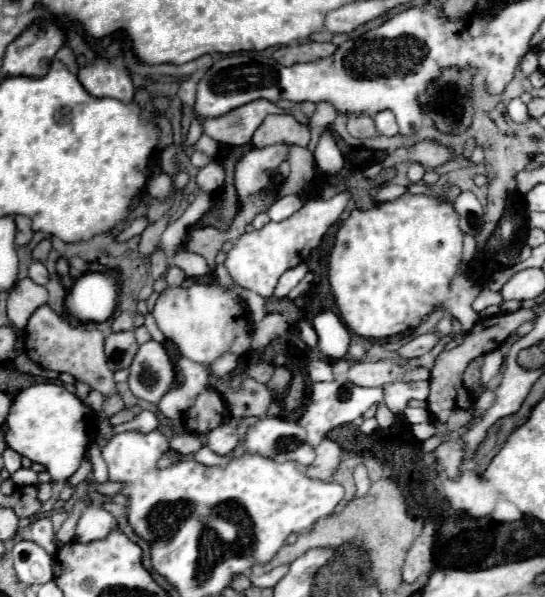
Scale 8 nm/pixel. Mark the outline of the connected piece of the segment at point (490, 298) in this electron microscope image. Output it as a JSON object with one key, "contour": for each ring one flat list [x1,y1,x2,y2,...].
{"contour":[[482,290,480,296,478,296,476,302,474,302,474,310,476,310,476,312,482,312,484,308,488,308,488,306,492,306,492,304,502,304,502,302,504,302,504,300,502,300,502,294,500,294,500,292]]}

